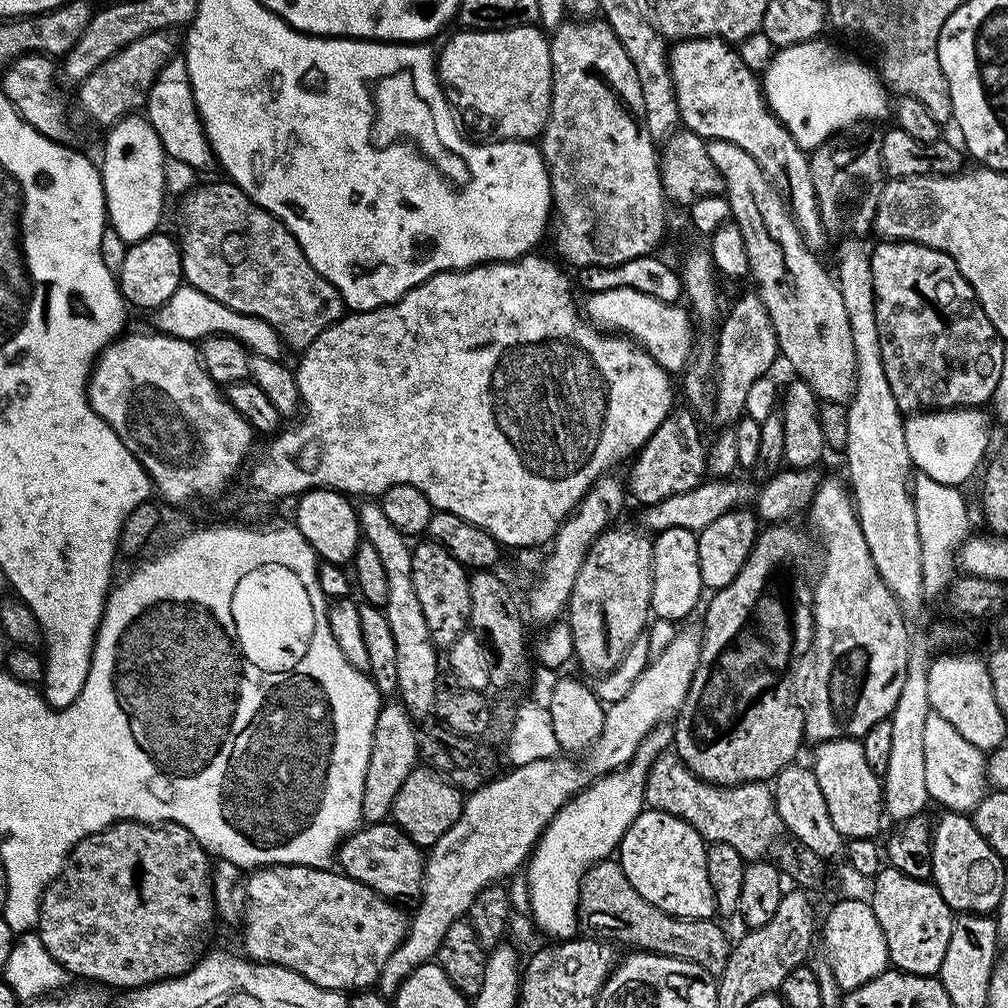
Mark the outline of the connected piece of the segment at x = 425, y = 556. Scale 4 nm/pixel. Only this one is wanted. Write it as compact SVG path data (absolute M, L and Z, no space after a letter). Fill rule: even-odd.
M424 538L412 548L411 573L413 582L410 585L411 594L415 600L422 602L422 615L426 618L426 630L430 630L430 638L437 649L447 650L456 642L460 635L469 631L470 625L470 590L468 582L470 579L469 569L464 568L458 562L458 558L454 558L454 554L450 554L448 550L435 544L430 538Z

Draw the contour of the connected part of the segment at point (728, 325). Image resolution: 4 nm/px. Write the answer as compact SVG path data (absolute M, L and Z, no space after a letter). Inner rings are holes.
M752 290L732 304L728 317L721 319L720 337L714 343L716 367L714 369L714 417L717 425L735 425L745 415L746 398L754 382L772 372L772 363L778 360L776 335L770 314L762 298Z

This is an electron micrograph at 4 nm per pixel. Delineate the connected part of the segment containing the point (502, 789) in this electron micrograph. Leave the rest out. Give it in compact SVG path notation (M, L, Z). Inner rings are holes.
M553 758L518 765L505 776L481 784L465 799L458 822L454 822L454 826L450 826L427 853L424 884L418 897L420 905L416 913L411 913L404 941L394 954L390 954L386 966L380 971L378 991L381 996L395 997L400 983L415 968L435 957L438 946L442 946L442 934L450 930L455 920L467 917L470 906L483 888L521 871L545 826L562 805L581 791L582 784L576 781L576 772L568 760L571 759Z

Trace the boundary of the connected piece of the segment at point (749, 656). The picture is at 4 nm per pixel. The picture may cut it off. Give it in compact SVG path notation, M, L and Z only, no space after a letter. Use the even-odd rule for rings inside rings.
M734 578L730 586L715 589L704 612L702 643L698 666L690 682L690 690L674 717L672 744L688 769L707 784L739 786L755 780L768 782L786 767L784 760L797 759L800 743L805 743L804 712L801 705L788 704L788 688L780 680L784 660L788 660L788 620L780 612L780 604L752 604L744 600L744 580Z

